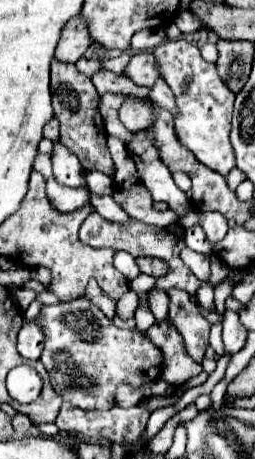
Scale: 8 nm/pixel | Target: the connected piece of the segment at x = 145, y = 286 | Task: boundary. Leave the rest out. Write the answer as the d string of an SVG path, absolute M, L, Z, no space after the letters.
M140 274L136 280L130 282L130 288L134 292L146 292L146 290L152 290L154 288L154 282L156 282L156 278L146 276L146 274Z

